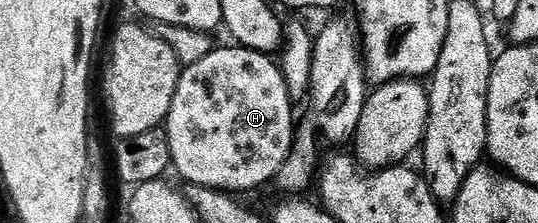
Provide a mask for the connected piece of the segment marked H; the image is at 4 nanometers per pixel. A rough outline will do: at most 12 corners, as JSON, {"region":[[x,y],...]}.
{"region":[[237,44],[183,69],[183,183],[239,192],[294,146],[281,65]]}

